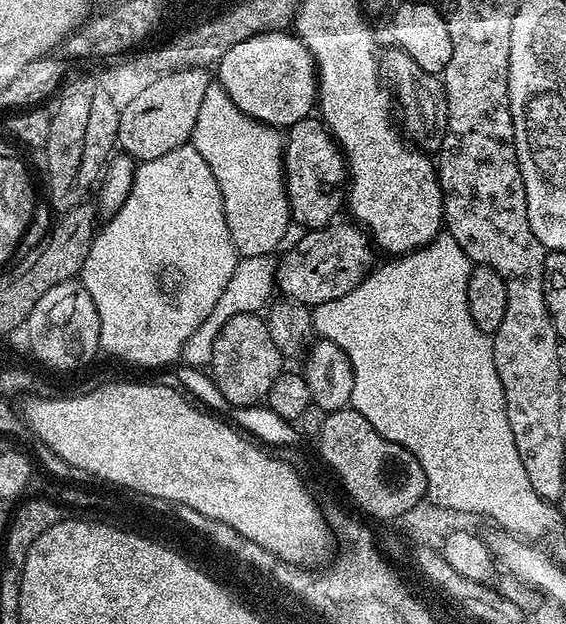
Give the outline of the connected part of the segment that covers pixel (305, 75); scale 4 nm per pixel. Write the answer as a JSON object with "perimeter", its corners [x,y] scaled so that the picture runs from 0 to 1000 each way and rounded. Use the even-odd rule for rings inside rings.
{"perimeter":[[[509,48],[465,51],[413,72],[383,103],[380,120],[413,167],[443,189],[491,207],[514,205],[518,197],[548,186],[562,163],[562,117],[551,85],[534,64]]]}

